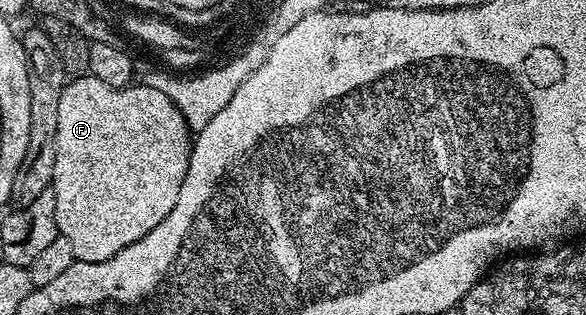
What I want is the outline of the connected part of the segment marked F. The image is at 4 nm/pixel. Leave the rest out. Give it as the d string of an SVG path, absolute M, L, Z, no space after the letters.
M90 75L77 76L69 79L62 90L62 98L58 102L58 126L56 127L56 153L54 154L54 174L52 175L52 189L54 190L54 206L56 207L56 221L60 235L70 242L77 260L82 262L106 262L106 258L114 258L118 250L126 250L138 238L146 238L154 226L158 226L174 210L178 202L178 190L182 190L182 182L190 166L193 133L190 131L186 118L182 118L182 110L166 98L160 90L154 90L143 82L133 82L126 88L106 86L106 82L98 82L98 78Z

